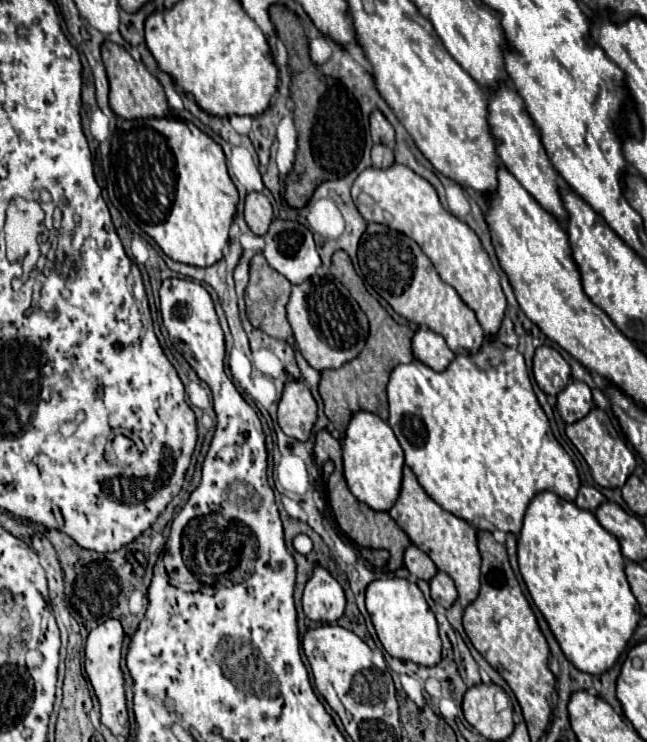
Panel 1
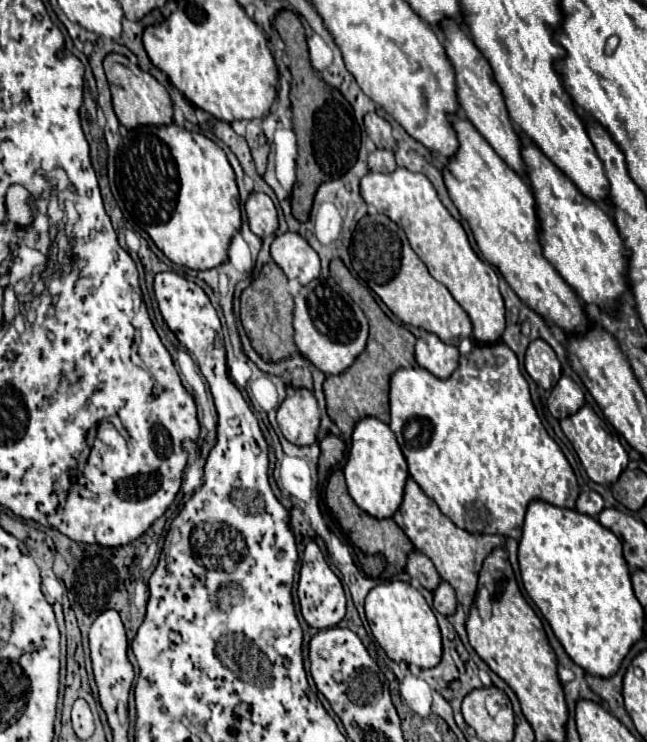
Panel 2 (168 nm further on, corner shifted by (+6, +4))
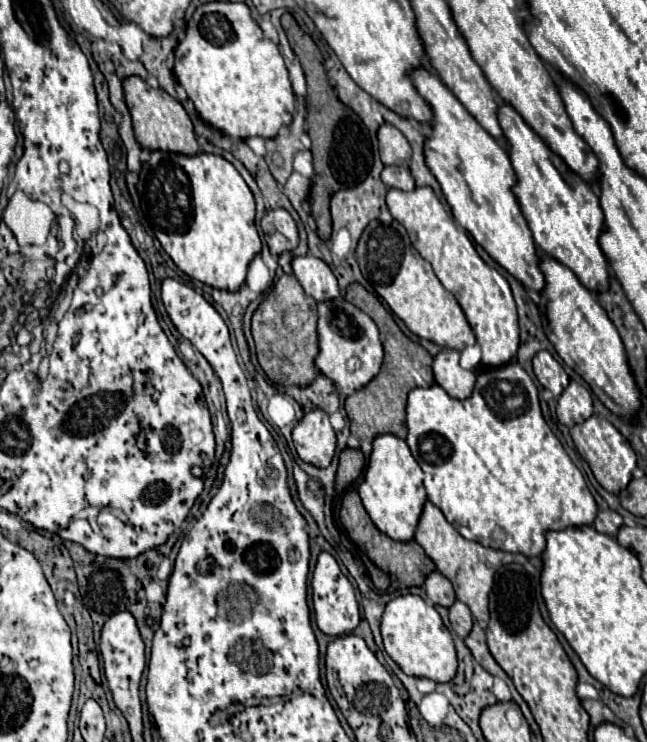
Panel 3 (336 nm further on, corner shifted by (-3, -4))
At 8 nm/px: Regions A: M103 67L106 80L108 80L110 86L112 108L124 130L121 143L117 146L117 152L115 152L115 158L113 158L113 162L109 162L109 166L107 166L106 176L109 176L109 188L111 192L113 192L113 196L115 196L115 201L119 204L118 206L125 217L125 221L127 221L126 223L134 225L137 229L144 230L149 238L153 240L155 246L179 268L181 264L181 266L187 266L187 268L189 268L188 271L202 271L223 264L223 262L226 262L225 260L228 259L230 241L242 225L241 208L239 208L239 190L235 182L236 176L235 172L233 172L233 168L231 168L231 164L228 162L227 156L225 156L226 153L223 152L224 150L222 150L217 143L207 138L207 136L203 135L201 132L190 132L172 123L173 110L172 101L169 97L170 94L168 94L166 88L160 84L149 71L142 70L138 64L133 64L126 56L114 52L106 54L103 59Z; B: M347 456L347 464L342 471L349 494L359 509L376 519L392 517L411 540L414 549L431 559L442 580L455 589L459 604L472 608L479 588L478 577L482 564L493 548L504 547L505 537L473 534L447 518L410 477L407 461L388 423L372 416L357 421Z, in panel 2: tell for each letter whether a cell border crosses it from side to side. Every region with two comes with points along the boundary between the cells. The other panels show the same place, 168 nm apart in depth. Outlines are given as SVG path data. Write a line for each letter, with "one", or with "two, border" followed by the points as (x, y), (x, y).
A: two, border (171, 123), (159, 125), (143, 124), (124, 130)
B: two, border (409, 477), (403, 484), (402, 497), (392, 517)

